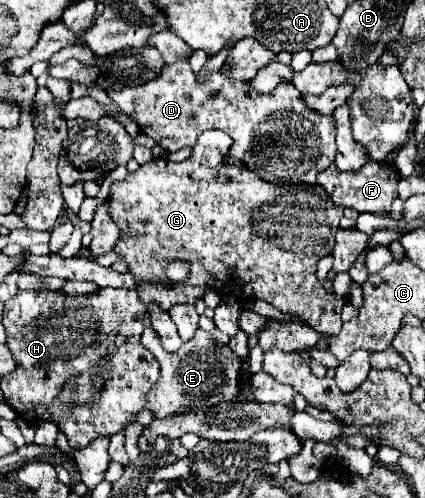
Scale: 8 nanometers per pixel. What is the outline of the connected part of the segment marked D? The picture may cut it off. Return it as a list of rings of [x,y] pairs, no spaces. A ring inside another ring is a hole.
[[[178,58],[142,86],[108,90],[108,96],[124,112],[134,114],[140,130],[168,152],[192,146],[200,132],[218,128],[232,136],[232,156],[240,158],[250,170],[272,174],[272,166],[284,166],[282,170],[292,172],[294,182],[314,184],[316,174],[332,164],[336,156],[332,116],[320,116],[304,108],[296,90],[284,94],[290,84],[278,84],[272,92],[262,94],[254,90],[250,80],[230,78],[230,70],[232,66],[222,66],[206,82],[198,82],[188,58]]]

